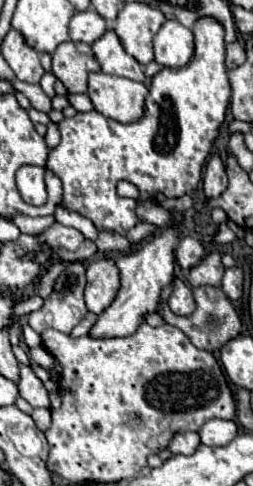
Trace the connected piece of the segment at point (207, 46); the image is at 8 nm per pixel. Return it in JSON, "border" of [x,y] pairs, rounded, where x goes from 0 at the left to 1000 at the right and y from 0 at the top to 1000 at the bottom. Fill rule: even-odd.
{"border":[[[806,33],[767,45],[759,70],[767,70],[767,95],[775,95],[759,123],[727,140],[640,140],[601,160],[593,189],[577,202],[577,230],[561,247],[522,255],[474,255],[364,226],[332,235],[308,230],[292,243],[253,243],[229,255],[245,284],[229,305],[198,309],[182,346],[229,358],[229,366],[245,370],[245,383],[253,383],[245,424],[356,449],[387,473],[443,473],[490,486],[498,473],[545,461],[545,449],[530,436],[538,412],[482,407],[458,395],[458,379],[474,370],[522,374],[545,387],[553,407],[585,412],[585,407],[609,407],[617,395],[640,395],[656,407],[743,399],[783,383],[798,366],[798,342],[838,313],[838,292],[862,280],[854,267],[870,263],[893,239],[893,222],[909,210],[909,169],[885,136],[885,103],[893,103],[885,53],[854,37]]]}

